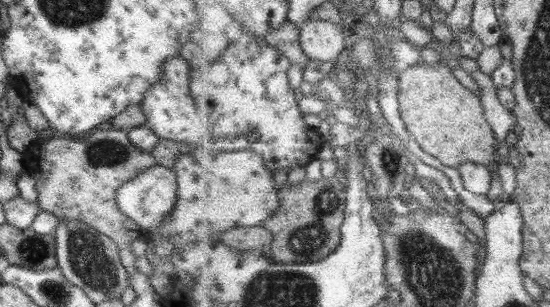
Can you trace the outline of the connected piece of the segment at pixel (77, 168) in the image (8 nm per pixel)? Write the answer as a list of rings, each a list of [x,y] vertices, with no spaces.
[[[96,130],[90,137],[64,139],[51,137],[34,141],[34,147],[26,151],[23,166],[34,178],[37,192],[38,209],[54,215],[58,221],[82,221],[101,235],[106,235],[119,249],[120,264],[126,270],[126,276],[136,272],[136,257],[130,247],[135,240],[144,239],[144,233],[116,206],[116,188],[131,180],[138,172],[153,166],[154,158],[142,153],[127,138],[122,130]]]

